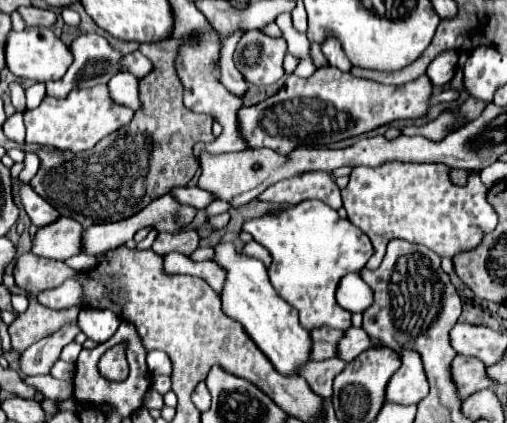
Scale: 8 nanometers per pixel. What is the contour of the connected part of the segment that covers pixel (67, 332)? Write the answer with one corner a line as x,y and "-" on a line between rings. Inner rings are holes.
70,322
70,324
64,324
58,332
32,344
26,352
20,354
22,372
26,376
50,374
50,368
60,358
62,348
70,344
76,338
76,334
80,334
80,326
76,322

